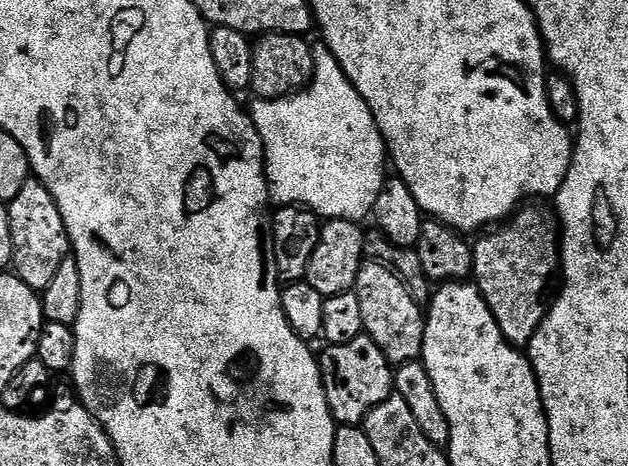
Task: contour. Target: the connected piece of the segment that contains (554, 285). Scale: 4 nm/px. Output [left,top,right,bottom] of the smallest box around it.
[472,205,559,349]

